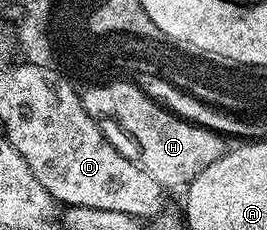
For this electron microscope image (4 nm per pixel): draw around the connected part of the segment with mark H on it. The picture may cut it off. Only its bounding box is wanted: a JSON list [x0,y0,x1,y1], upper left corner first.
[84,79,228,190]

